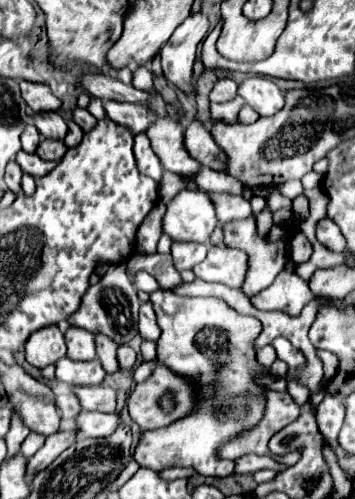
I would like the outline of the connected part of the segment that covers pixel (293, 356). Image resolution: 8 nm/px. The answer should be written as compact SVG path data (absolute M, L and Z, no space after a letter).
M276 338L276 340L272 342L272 346L276 348L278 358L284 360L290 368L304 364L304 354L302 354L300 350L296 350L296 348L286 340L286 338Z

